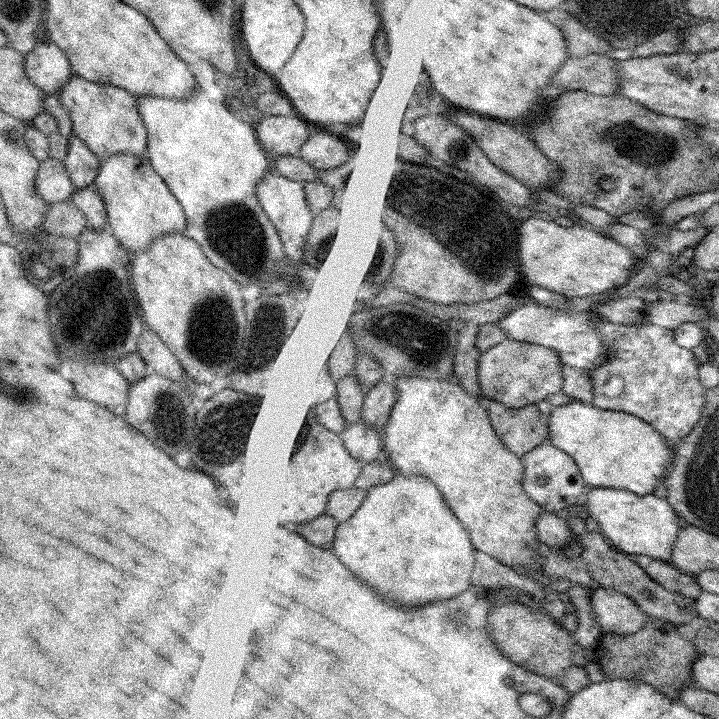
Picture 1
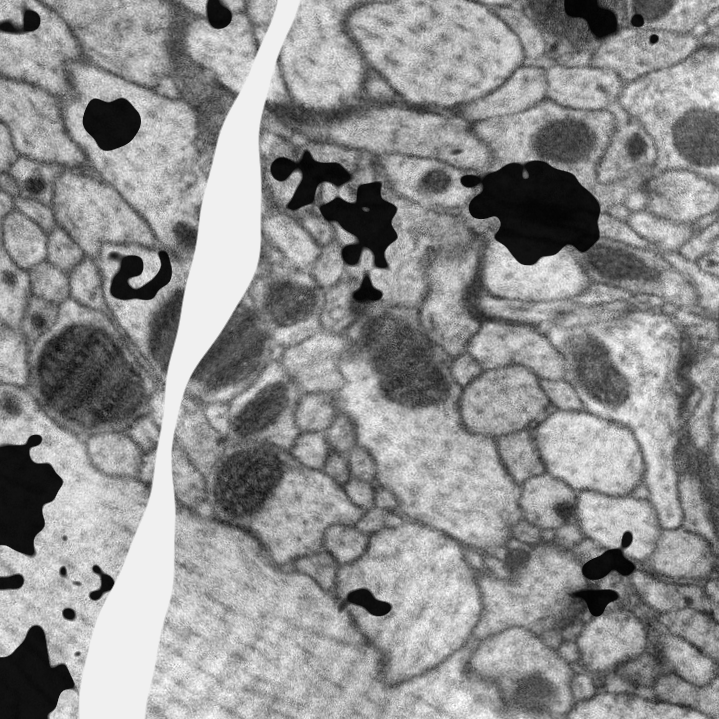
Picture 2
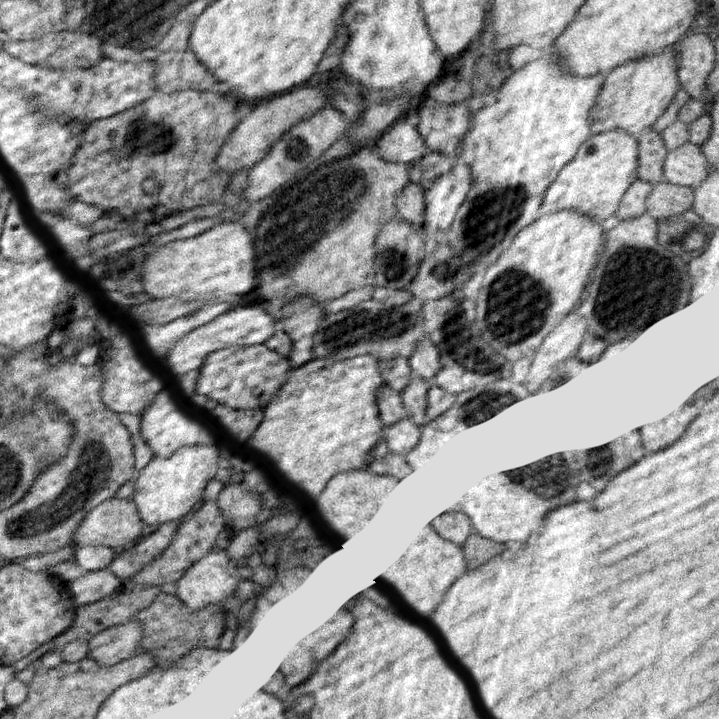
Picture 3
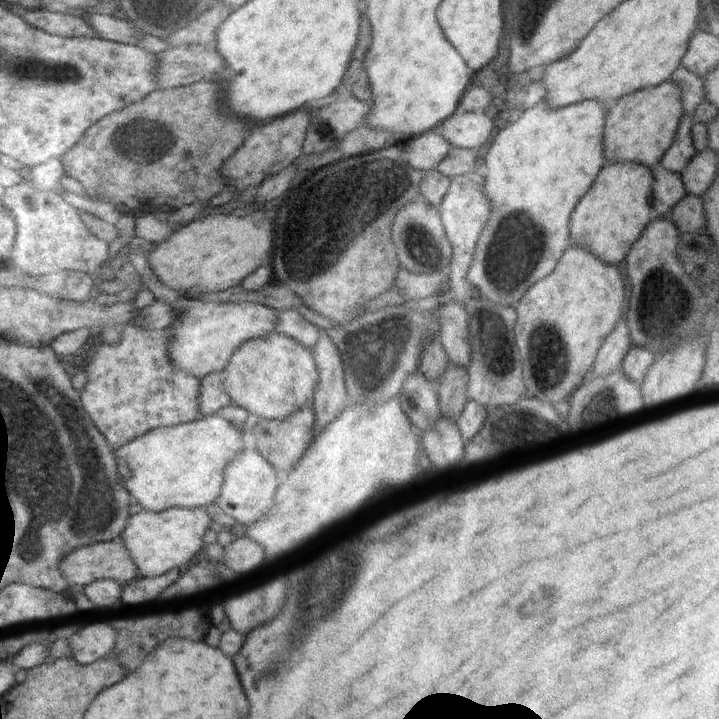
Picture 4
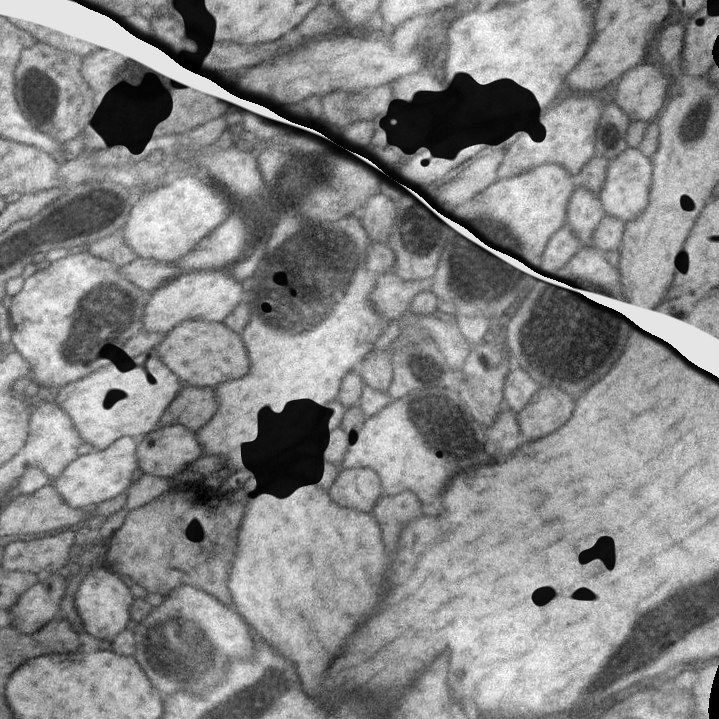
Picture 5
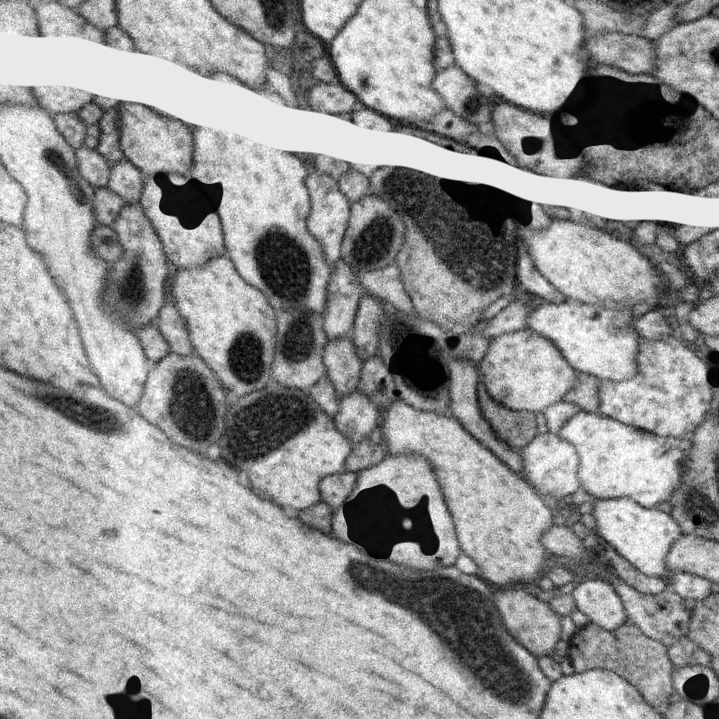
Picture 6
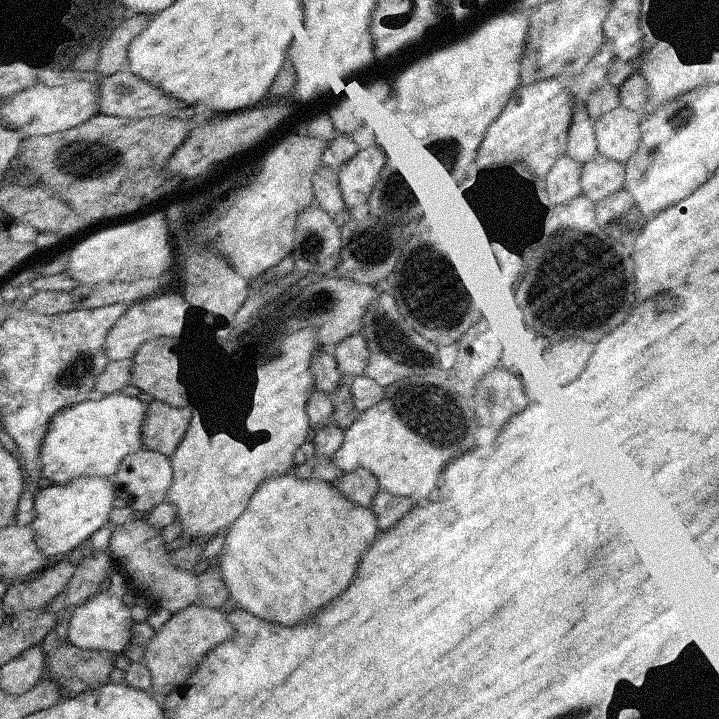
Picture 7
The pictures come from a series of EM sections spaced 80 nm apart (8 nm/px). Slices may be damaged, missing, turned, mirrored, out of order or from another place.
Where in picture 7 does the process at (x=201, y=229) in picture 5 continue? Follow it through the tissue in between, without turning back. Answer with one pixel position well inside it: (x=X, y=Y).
(x=123, y=245)

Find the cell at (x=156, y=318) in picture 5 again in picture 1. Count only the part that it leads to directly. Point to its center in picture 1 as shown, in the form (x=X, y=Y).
(x=575, y=337)

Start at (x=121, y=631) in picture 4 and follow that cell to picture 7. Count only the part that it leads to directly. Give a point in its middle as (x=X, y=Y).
(x=76, y=670)

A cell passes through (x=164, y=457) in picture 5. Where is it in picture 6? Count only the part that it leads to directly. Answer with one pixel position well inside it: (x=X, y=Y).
(x=549, y=464)

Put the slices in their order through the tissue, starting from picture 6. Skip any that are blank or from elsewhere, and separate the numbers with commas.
6, 4, 1, 3, 7, 2, 5

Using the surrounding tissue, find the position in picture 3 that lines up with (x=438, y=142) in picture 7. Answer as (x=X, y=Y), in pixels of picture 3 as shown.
(x=515, y=180)

